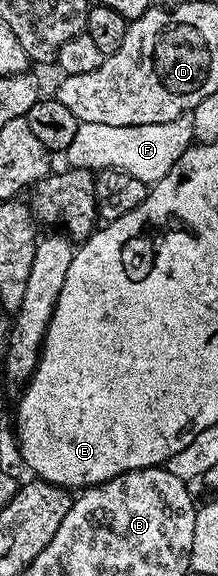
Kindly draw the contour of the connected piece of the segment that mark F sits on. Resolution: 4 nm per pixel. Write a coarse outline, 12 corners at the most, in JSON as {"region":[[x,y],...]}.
{"region":[[193,116],[81,123],[71,169],[119,170],[153,186],[194,141]]}

